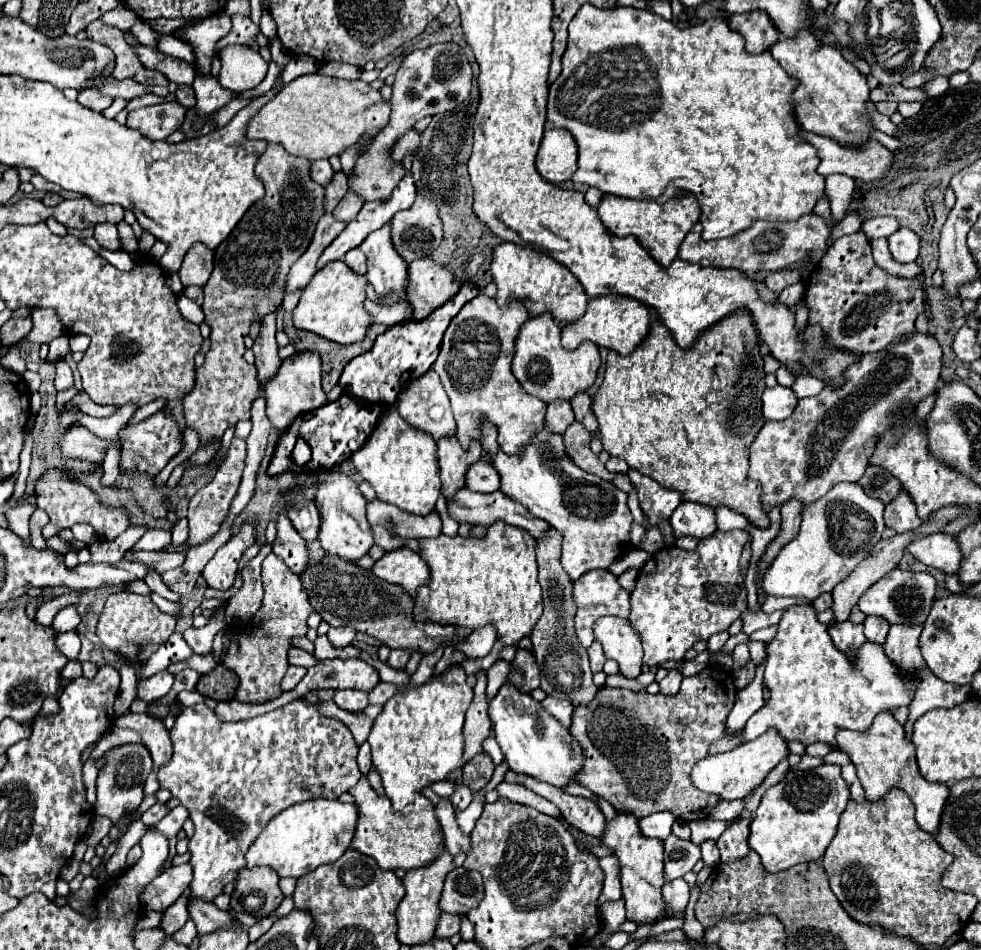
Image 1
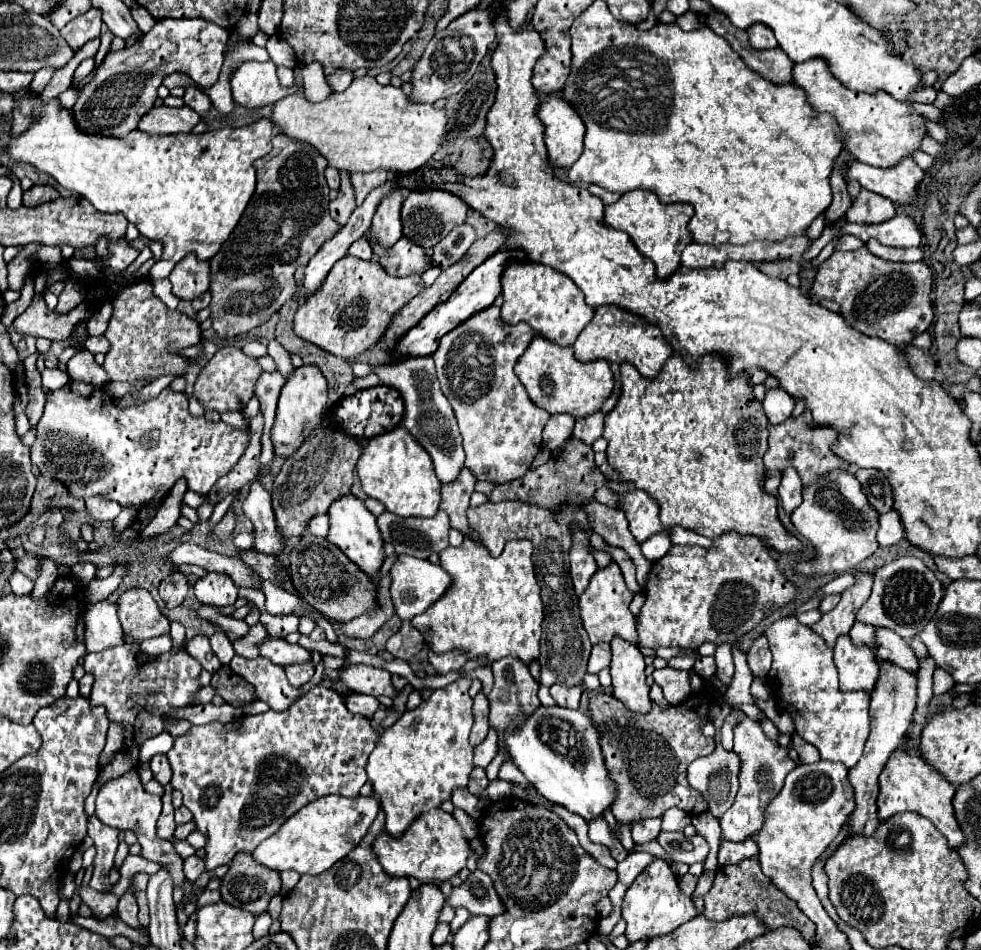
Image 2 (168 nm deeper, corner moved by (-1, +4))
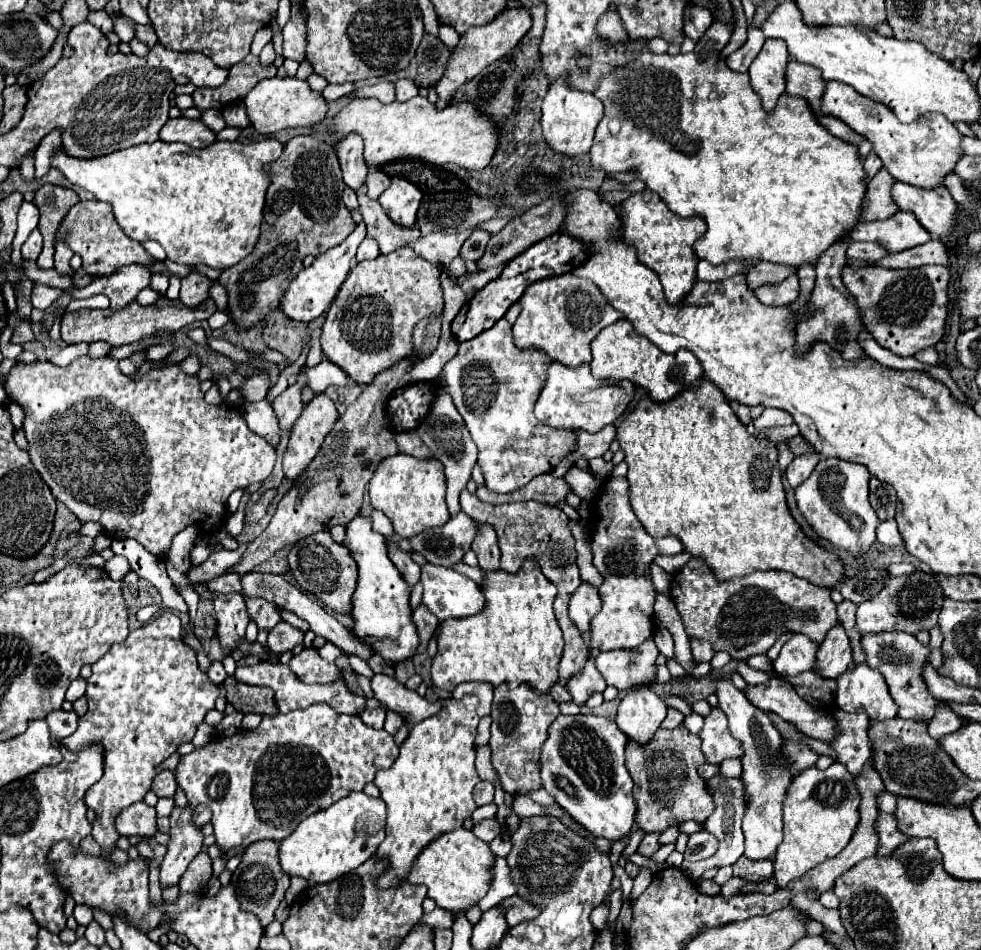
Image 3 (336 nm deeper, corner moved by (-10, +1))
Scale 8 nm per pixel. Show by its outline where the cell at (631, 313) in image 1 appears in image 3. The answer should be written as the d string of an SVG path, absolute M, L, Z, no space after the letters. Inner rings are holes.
M620 319L598 333L598 337L592 341L590 369L596 379L628 379L644 387L658 403L672 399L672 395L680 393L686 387L698 385L698 379L704 375L700 361L696 361L696 357L692 357L688 349L678 349L674 355L668 355L652 341L638 335L628 319Z

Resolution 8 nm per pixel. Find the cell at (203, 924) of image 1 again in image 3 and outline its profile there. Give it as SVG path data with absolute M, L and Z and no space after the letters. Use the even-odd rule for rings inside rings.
M144 801L132 803L130 807L122 809L116 815L116 831L120 835L136 835L136 837L154 837L158 827L156 827L156 809L146 805Z

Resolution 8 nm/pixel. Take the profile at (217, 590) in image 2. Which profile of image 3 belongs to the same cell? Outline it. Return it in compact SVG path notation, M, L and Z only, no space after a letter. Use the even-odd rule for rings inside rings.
M212 591L212 605L218 621L218 637L226 653L234 651L238 641L244 637L246 625L250 621L246 613L246 601L242 593L218 593Z

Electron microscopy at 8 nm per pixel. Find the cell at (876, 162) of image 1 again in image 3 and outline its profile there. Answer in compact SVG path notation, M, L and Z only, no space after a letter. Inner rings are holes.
M892 183L892 199L902 211L910 211L928 229L932 239L946 237L954 225L956 201L944 185L922 189L908 183Z

